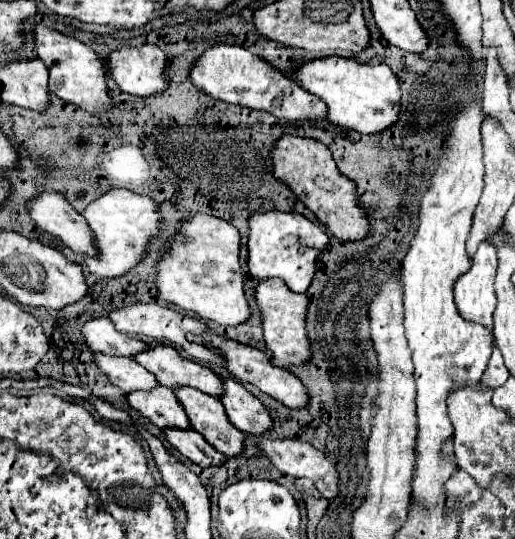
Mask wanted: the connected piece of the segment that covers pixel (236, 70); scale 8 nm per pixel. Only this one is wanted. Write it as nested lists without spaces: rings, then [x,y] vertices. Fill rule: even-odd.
[[[218,44],[208,48],[192,68],[192,82],[196,88],[204,90],[208,96],[216,100],[246,106],[250,110],[264,110],[288,122],[326,120],[326,104],[318,96],[312,96],[308,90],[298,86],[280,70],[276,70],[272,64],[268,64],[266,60],[242,46]]]

